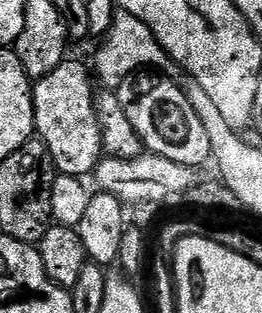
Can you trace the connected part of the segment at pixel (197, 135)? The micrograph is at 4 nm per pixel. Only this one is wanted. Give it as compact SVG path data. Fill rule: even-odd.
M149 74L129 76L117 89L125 118L133 122L133 130L137 130L148 153L164 156L186 168L202 169L202 164L212 159L211 143L201 118L197 118L197 110L189 106L186 91L180 85L178 88L173 81L166 80L163 74L145 75Z

